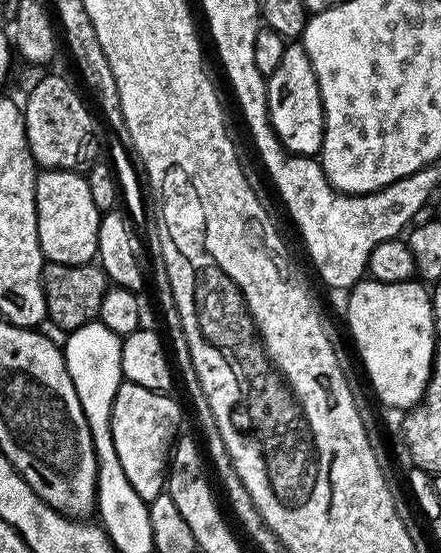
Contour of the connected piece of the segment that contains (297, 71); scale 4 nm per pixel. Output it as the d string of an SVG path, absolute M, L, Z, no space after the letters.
M301 44L287 45L284 56L280 56L276 72L272 72L266 79L266 99L270 127L276 132L282 147L290 154L317 155L322 148L324 132L322 97L316 72L312 72L312 64Z

